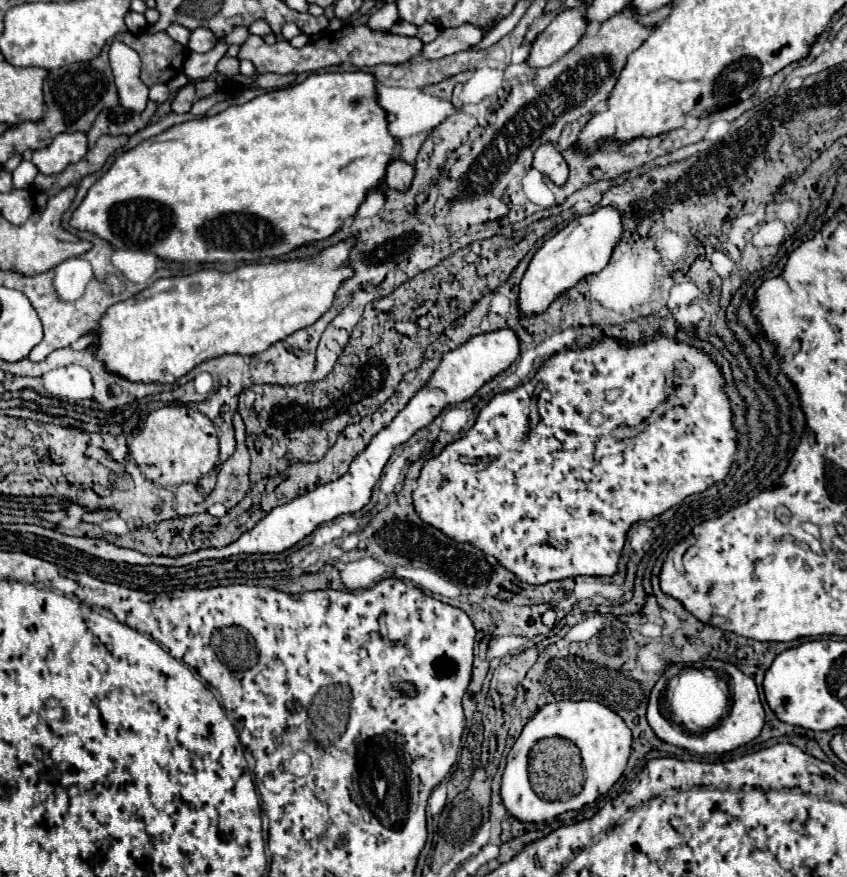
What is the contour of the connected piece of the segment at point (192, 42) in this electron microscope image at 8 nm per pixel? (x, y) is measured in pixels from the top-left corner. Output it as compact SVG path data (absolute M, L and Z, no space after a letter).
M196 28L190 34L188 50L192 50L192 52L208 52L208 50L214 48L214 44L216 44L216 38L208 28Z

